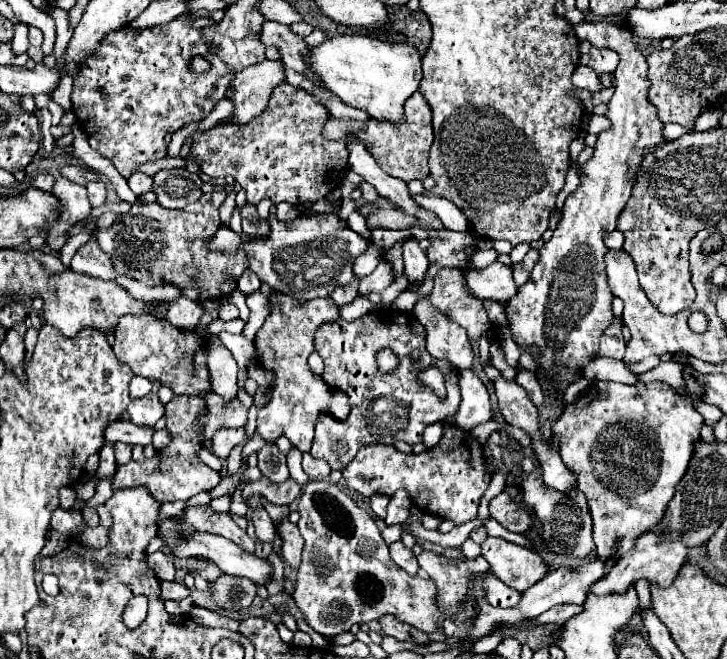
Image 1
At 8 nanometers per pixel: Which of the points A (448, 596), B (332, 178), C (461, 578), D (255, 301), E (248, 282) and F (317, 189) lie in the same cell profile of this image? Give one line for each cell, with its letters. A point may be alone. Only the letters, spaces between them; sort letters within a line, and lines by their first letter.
A C
B F
D
E

